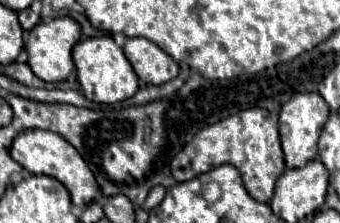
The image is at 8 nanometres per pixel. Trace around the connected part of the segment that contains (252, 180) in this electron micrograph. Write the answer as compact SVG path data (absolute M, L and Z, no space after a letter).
M260 107L240 111L238 115L226 117L214 125L200 129L194 139L170 161L170 171L176 181L188 181L208 171L208 167L218 167L224 163L234 165L242 179L244 187L260 203L268 203L274 193L274 183L284 171L284 157L278 139L278 127L270 121L269 112Z

